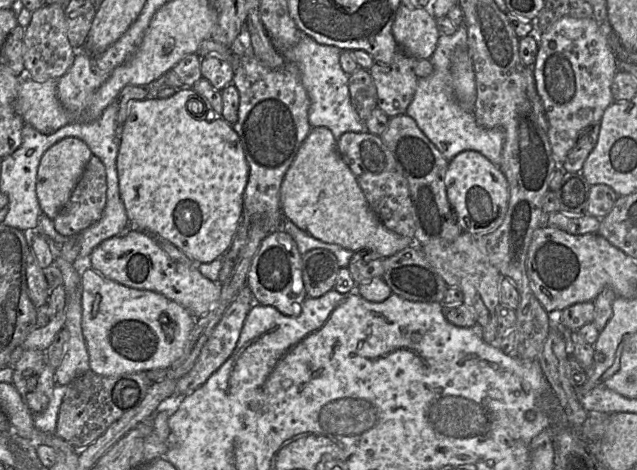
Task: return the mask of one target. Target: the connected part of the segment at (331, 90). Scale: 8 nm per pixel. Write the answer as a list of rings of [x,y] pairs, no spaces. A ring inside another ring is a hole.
[[[302,34],[299,42],[284,52],[286,59],[297,65],[300,70],[302,84],[308,94],[310,106],[308,120],[311,127],[327,127],[338,140],[345,132],[368,131],[352,105],[349,91],[349,74],[340,65],[341,49],[336,46],[319,44],[306,34]]]

